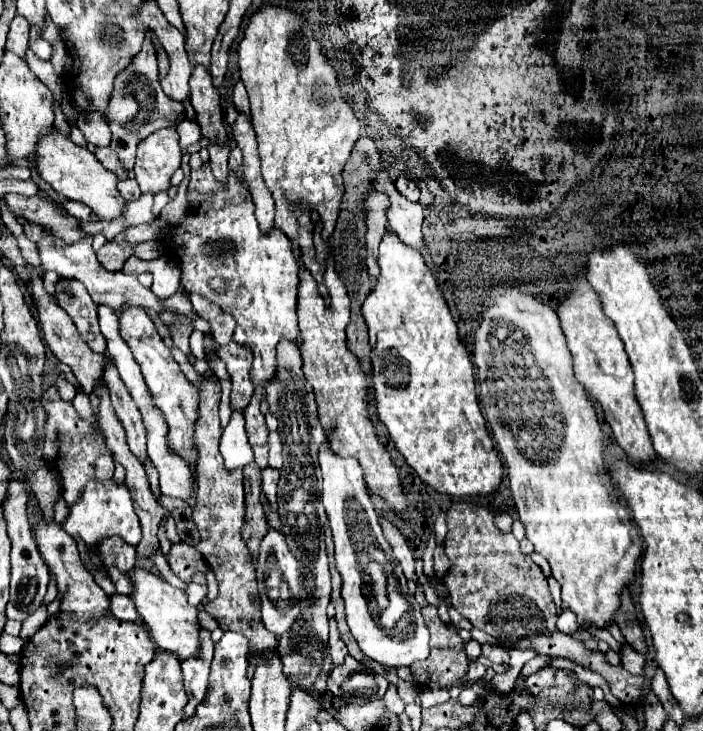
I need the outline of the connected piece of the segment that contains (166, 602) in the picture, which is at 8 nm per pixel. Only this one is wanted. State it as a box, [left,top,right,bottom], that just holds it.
[128,568,200,660]

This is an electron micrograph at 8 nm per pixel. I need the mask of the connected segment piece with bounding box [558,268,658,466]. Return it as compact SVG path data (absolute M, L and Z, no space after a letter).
M578 268L578 288L570 294L558 308L558 318L562 332L566 336L568 348L574 358L574 376L576 380L602 404L604 418L610 424L616 442L620 448L638 464L652 464L658 454L652 446L652 438L648 428L644 426L644 414L640 414L640 404L634 394L634 378L628 356L624 354L624 344L620 342L612 320L608 320L600 308L598 294L590 288L586 278L582 276L582 268Z

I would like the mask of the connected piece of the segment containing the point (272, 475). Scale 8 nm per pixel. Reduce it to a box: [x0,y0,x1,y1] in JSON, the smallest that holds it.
[262,468,278,512]

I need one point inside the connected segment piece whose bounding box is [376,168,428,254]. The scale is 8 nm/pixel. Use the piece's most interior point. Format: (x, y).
(405, 218)

